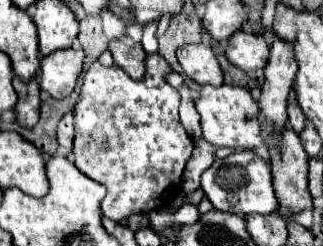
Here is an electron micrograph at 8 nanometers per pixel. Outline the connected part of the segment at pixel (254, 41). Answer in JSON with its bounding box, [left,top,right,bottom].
[226,31,270,73]

